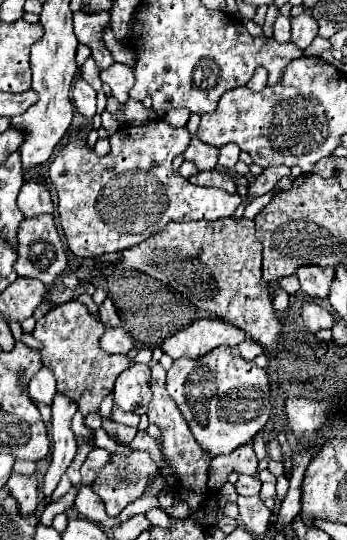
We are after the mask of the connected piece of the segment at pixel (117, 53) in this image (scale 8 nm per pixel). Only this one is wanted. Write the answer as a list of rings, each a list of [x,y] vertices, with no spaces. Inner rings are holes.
[[[107,24],[107,30],[103,30],[103,42],[105,46],[111,50],[115,62],[123,62],[127,66],[133,66],[135,64],[135,56],[129,48],[123,46],[123,42],[117,42],[115,36],[113,36],[113,30],[111,30],[111,24]]]

